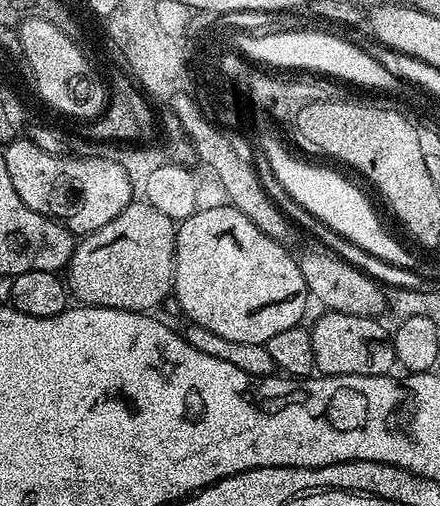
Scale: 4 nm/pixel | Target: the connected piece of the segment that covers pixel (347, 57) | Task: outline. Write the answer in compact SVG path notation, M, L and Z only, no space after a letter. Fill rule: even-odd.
M300 31L268 33L252 39L256 40L249 42L249 48L256 54L262 54L268 63L284 66L280 68L326 74L335 81L348 82L353 87L358 84L368 85L372 82L372 86L379 87L382 92L391 88L392 84L394 84L390 80L391 72L388 72L378 60L374 60L369 54L365 54L360 47L341 42L334 37L325 37L311 34L309 31Z

